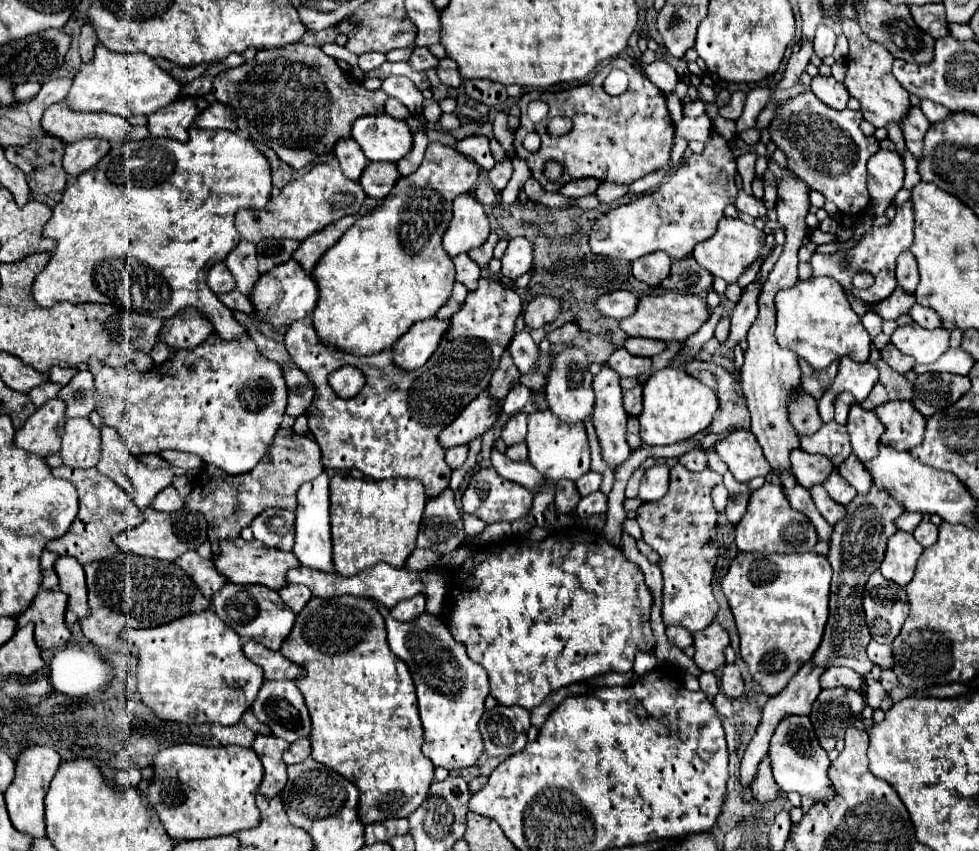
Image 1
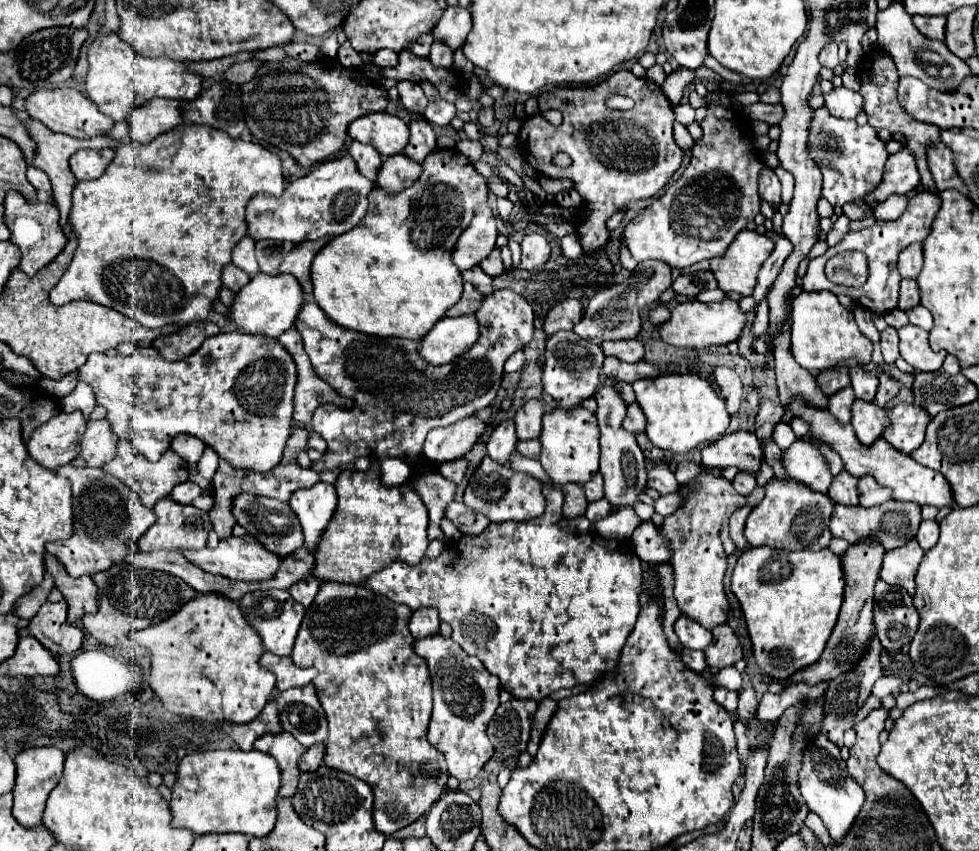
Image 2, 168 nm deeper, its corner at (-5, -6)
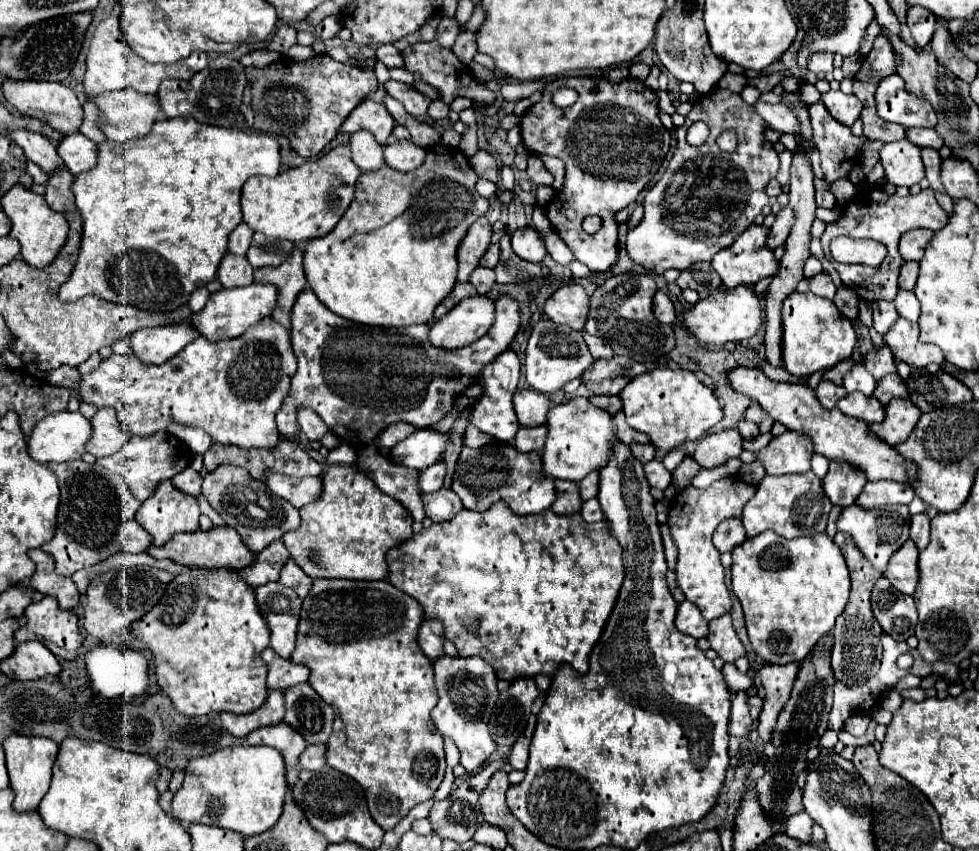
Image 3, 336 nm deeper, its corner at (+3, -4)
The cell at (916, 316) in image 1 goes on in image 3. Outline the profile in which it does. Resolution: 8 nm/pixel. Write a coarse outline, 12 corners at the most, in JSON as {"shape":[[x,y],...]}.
{"shape":[[900,289],[894,303],[900,317],[918,321],[920,305],[912,291]]}

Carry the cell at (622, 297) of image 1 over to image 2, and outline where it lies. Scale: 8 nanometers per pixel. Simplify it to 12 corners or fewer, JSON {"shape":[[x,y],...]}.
{"shape":[[664,305],[646,313],[652,325],[664,323],[670,315]]}

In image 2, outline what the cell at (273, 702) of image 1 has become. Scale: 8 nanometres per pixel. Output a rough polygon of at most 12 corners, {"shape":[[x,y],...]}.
{"shape":[[312,683],[274,699],[284,731],[304,747],[326,741]]}

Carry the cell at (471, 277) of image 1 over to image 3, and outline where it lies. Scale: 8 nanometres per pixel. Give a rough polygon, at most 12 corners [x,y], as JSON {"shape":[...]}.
{"shape":[[476,267],[470,283],[480,295],[496,283],[494,269]]}

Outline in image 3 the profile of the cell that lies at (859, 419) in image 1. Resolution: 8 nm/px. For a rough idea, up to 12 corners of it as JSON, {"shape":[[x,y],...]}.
{"shape":[[850,393],[836,405],[866,423],[880,423],[884,407],[876,397]]}

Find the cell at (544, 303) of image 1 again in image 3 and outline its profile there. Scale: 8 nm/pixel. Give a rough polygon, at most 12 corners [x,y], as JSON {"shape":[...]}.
{"shape":[[582,285],[560,287],[544,305],[558,325],[584,329],[590,297]]}

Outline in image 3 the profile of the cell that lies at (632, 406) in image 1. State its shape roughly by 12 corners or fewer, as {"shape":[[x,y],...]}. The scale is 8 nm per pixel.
{"shape":[[622,411],[614,415],[618,441],[624,445],[648,443],[644,433],[630,429]]}

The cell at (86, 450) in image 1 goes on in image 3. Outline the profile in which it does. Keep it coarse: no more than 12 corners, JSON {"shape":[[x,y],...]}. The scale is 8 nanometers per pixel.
{"shape":[[114,409],[90,419],[94,435],[86,451],[96,457],[118,453],[130,433]]}

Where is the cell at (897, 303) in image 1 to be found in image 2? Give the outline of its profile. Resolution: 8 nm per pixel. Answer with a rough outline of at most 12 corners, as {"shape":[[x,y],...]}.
{"shape":[[912,279],[900,285],[898,309],[920,305],[918,285]]}

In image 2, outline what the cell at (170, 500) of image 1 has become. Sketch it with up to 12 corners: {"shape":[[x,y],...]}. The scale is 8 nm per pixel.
{"shape":[[180,483],[170,497],[180,505],[190,505],[202,495],[194,483]]}

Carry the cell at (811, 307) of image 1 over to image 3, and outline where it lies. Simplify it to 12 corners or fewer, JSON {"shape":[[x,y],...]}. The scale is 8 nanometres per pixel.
{"shape":[[814,293],[782,305],[782,361],[796,377],[856,345],[852,321]]}

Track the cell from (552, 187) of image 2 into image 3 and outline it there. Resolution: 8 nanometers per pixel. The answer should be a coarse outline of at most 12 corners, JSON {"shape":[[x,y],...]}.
{"shape":[[528,157],[528,175],[536,185],[552,185],[540,157]]}

